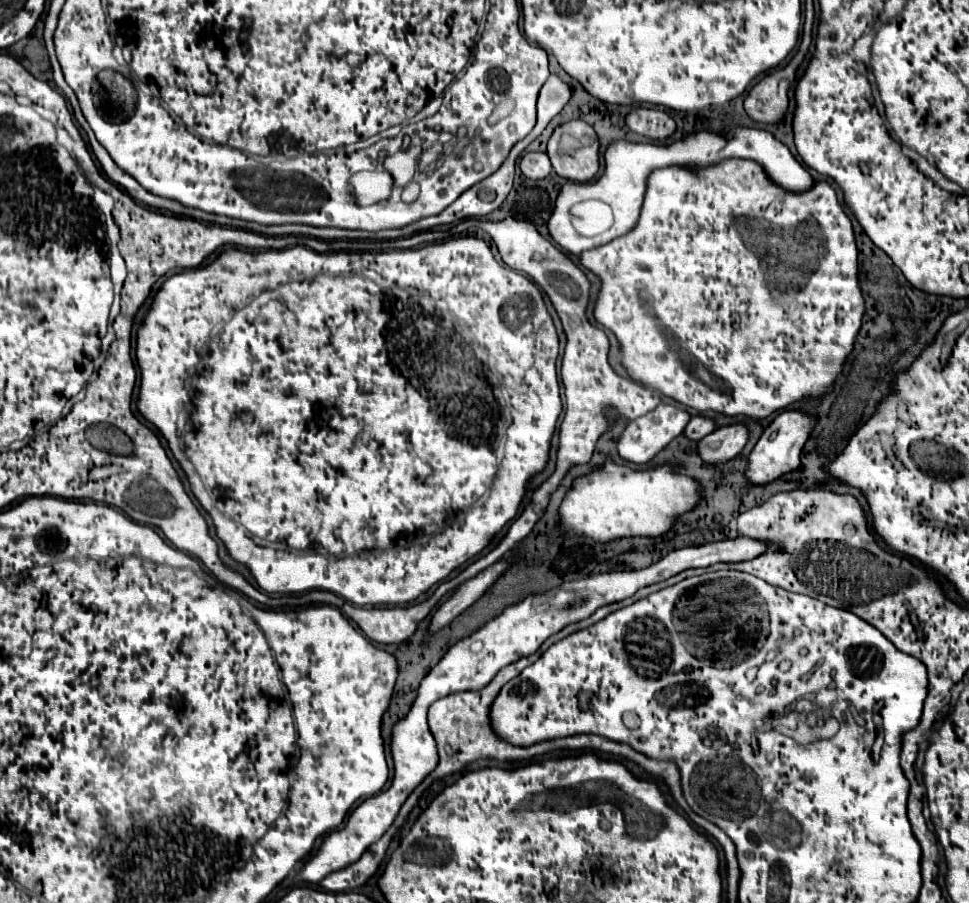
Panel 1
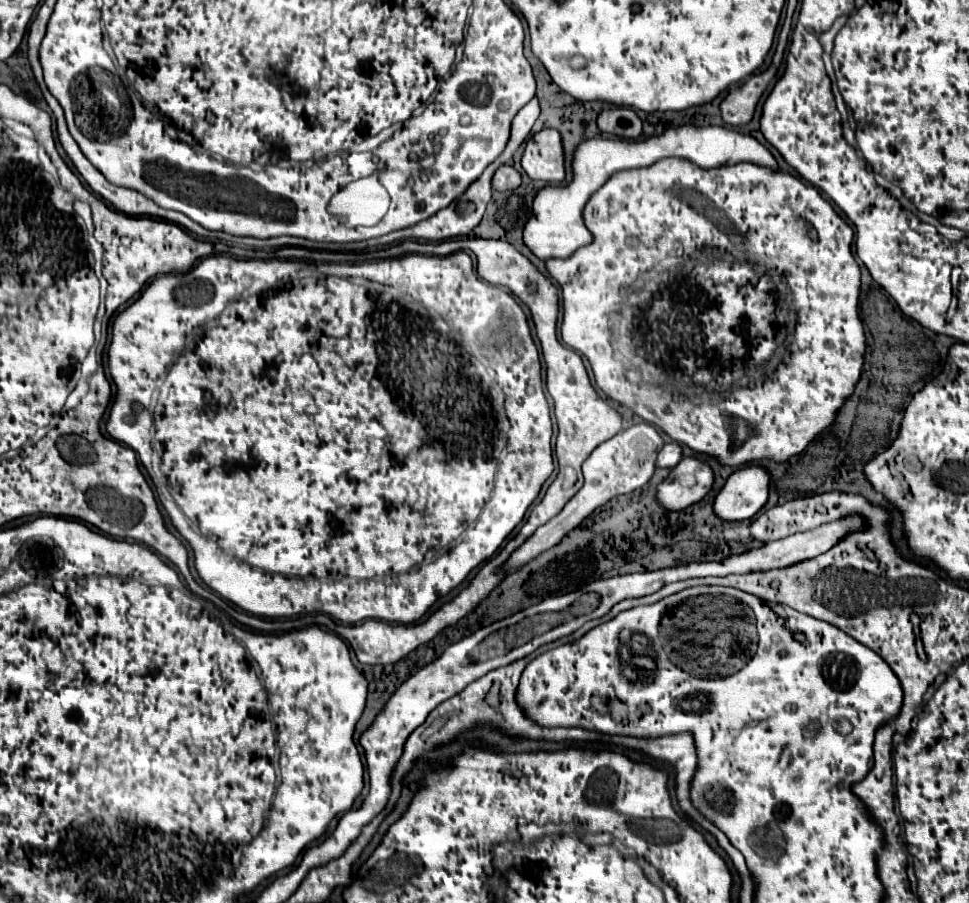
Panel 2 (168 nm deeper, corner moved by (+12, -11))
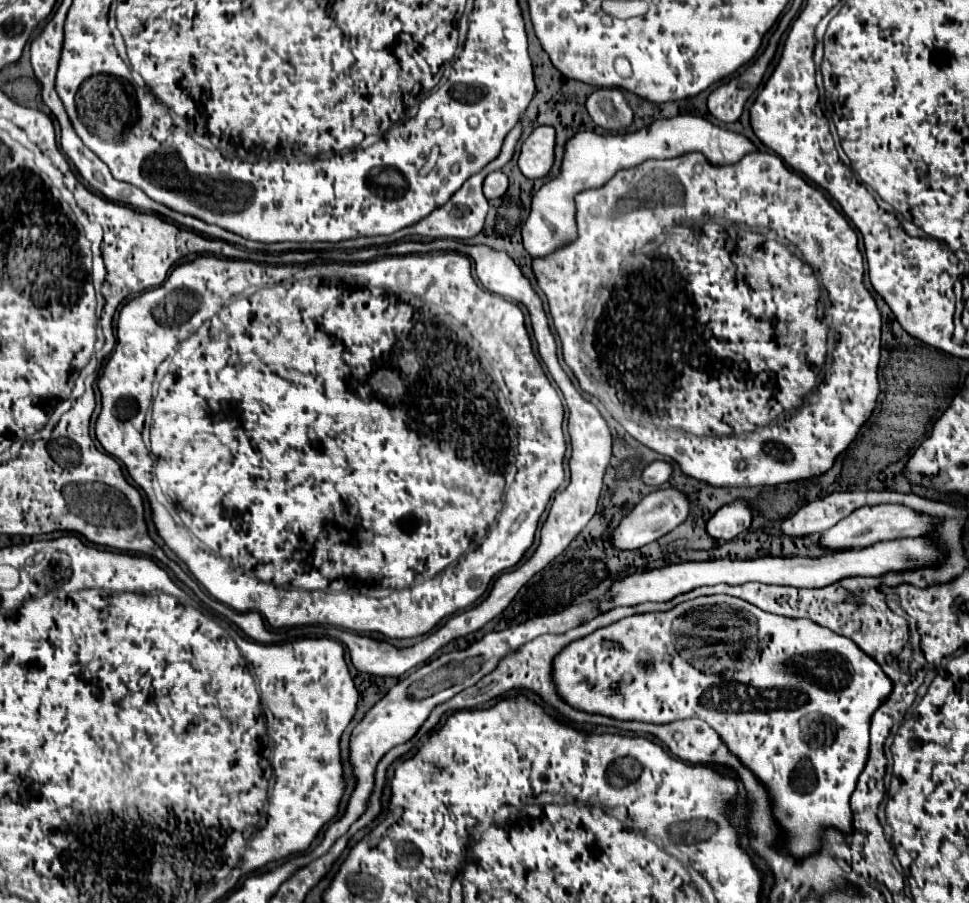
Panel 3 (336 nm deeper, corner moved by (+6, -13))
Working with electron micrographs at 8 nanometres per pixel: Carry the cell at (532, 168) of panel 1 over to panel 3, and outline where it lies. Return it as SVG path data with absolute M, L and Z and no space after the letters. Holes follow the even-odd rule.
M493 171L485 181L483 181L483 195L487 199L497 199L501 197L509 187L509 179L501 171Z

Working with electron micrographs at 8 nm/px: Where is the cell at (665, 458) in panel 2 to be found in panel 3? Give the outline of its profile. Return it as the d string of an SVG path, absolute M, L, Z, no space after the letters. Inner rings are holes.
M655 461L651 465L647 465L641 473L641 479L645 485L663 485L667 483L671 477L671 465L665 461Z

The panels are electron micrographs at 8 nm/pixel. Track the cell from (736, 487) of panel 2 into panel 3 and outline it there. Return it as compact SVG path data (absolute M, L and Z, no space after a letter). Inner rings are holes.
M735 501L735 503L721 507L707 521L707 533L713 539L731 541L739 533L743 533L749 525L751 525L751 511L747 507L747 501Z

